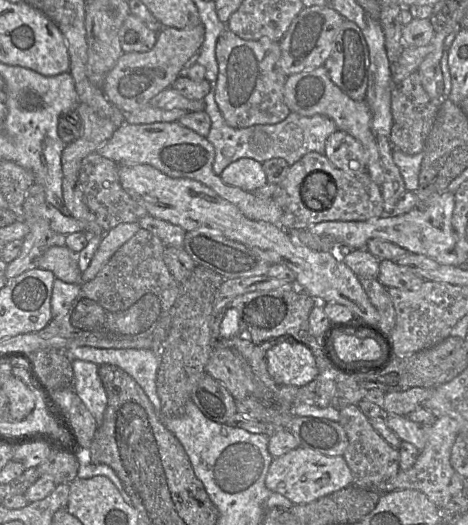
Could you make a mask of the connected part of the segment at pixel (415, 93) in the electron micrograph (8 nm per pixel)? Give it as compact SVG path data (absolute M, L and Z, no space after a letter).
M413 72L400 83L393 82L391 113L393 124L389 141L395 150L414 155L424 150L428 134L435 121L439 105L435 104L422 86L419 72Z

